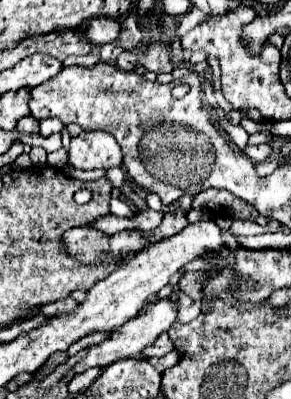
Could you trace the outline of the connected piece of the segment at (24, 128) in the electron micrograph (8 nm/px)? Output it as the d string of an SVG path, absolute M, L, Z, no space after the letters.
M26 116L26 118L22 118L22 120L16 124L16 130L18 130L18 132L36 134L36 132L38 132L38 120L32 118L32 116Z

